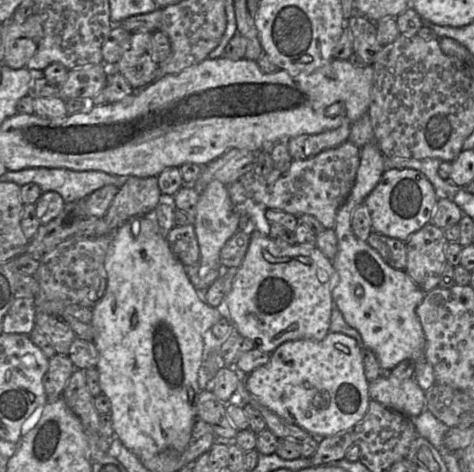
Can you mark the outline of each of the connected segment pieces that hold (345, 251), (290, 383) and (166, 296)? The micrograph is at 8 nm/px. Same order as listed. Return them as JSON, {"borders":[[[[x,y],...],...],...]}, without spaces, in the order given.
{"borders":[[[[375,141],[363,146],[355,184],[335,218],[333,230],[338,251],[332,264],[338,273],[338,283],[332,290],[332,300],[346,323],[359,332],[363,346],[375,354],[383,372],[389,372],[401,361],[411,359],[415,362],[413,379],[423,391],[427,391],[435,383],[435,376],[424,357],[426,338],[416,314],[426,293],[404,270],[390,267],[367,242],[356,238],[351,228],[353,211],[364,203],[384,172],[384,157]]],[[[329,332],[321,341],[300,339],[281,344],[271,353],[266,364],[244,377],[243,383],[262,405],[316,438],[353,429],[363,418],[371,400],[360,346],[355,339],[334,332]]],[[[153,212],[132,218],[113,231],[111,245],[104,261],[107,274],[105,292],[91,309],[94,330],[93,343],[99,352],[99,361],[96,369],[99,373],[102,394],[107,396],[111,403],[114,434],[134,454],[137,452],[158,454],[168,448],[182,451],[187,447],[193,425],[196,421],[195,396],[200,391],[199,371],[205,361],[204,334],[211,330],[212,326],[225,315],[225,311],[222,308],[214,308],[208,305],[200,295],[200,292],[194,288],[185,271],[185,266],[172,252],[165,234],[158,226]]]]}

